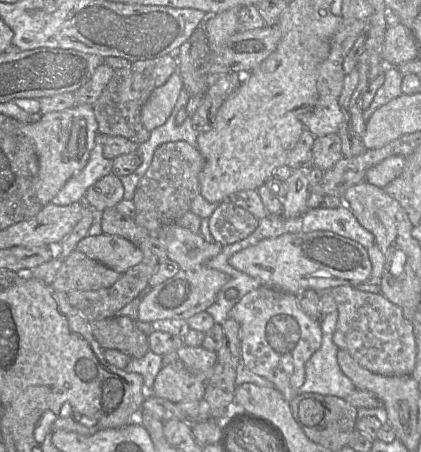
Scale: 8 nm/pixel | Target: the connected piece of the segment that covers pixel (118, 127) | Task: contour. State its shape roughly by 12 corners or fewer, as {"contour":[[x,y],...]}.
{"contour":[[174,55],[117,69],[92,104],[98,131],[141,144],[141,111]]}

